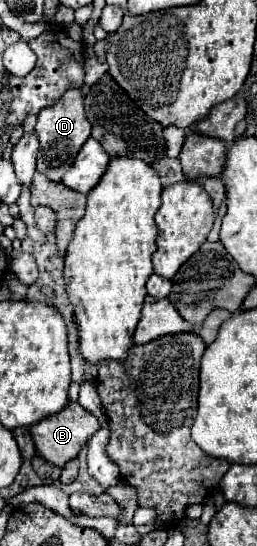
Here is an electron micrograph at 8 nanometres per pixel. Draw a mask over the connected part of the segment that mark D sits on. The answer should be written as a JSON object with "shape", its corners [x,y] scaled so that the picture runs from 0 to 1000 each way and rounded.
{"shape":[[[296,163],[257,167],[218,192],[163,200],[148,207],[148,225],[140,225],[140,247],[156,258],[140,313],[179,321],[210,335],[233,335],[249,313],[272,306],[272,299],[304,284],[327,258],[350,251],[350,236],[358,233],[327,211],[327,181],[319,181],[311,167],[296,167]]]}

